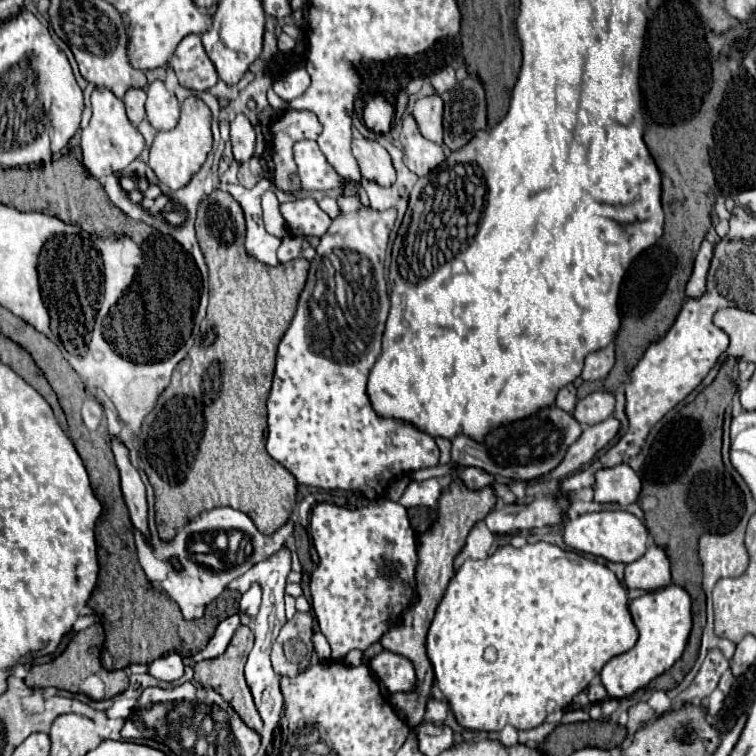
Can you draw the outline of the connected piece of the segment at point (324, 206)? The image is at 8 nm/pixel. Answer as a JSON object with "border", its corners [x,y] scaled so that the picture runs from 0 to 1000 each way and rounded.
{"border":[[[426,262],[422,265],[421,270],[429,280],[433,280],[433,283],[438,286],[438,288],[446,288],[446,286],[451,286],[444,265],[439,262]]]}

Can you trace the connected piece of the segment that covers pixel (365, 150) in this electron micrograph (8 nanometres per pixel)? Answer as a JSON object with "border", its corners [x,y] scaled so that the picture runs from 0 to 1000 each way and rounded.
{"border":[[[478,183],[478,188],[467,188],[467,206],[483,235],[496,238],[504,246],[520,243],[522,225],[512,198],[501,188],[485,183]]]}

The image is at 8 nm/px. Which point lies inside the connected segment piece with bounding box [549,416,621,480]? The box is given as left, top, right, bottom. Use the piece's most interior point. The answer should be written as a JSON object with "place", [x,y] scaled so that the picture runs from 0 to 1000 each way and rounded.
{"place":[784,579]}

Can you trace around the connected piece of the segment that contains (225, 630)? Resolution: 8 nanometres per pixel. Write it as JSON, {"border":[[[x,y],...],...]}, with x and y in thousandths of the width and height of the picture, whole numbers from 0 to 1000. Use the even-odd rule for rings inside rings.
{"border":[[[303,815],[303,817],[298,817],[298,820],[287,828],[287,833],[284,833],[282,844],[276,847],[274,857],[269,860],[269,870],[271,870],[271,873],[279,873],[279,870],[292,868],[292,865],[298,862],[298,857],[303,854],[303,849],[306,849],[306,844],[308,844],[308,839],[311,839],[313,831],[316,831],[316,815]]]}

